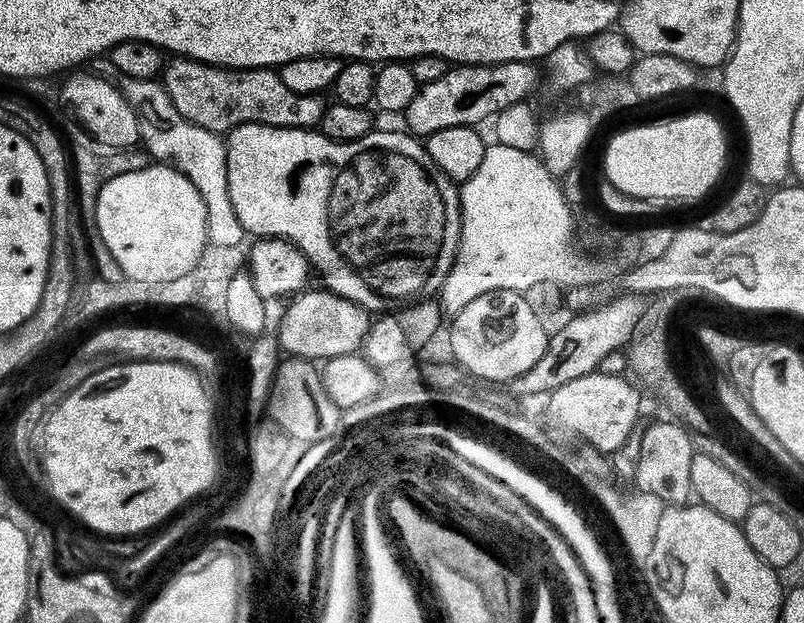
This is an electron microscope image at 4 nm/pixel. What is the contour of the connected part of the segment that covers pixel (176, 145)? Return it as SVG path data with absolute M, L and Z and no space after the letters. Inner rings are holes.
M126 76L119 81L118 87L138 118L143 151L149 157L167 162L178 169L204 199L209 217L231 217L232 203L228 197L226 182L225 141L217 133L194 126L194 122L182 118L182 114L174 110L174 102L170 102L170 94L166 94L164 85L159 79L139 80Z

